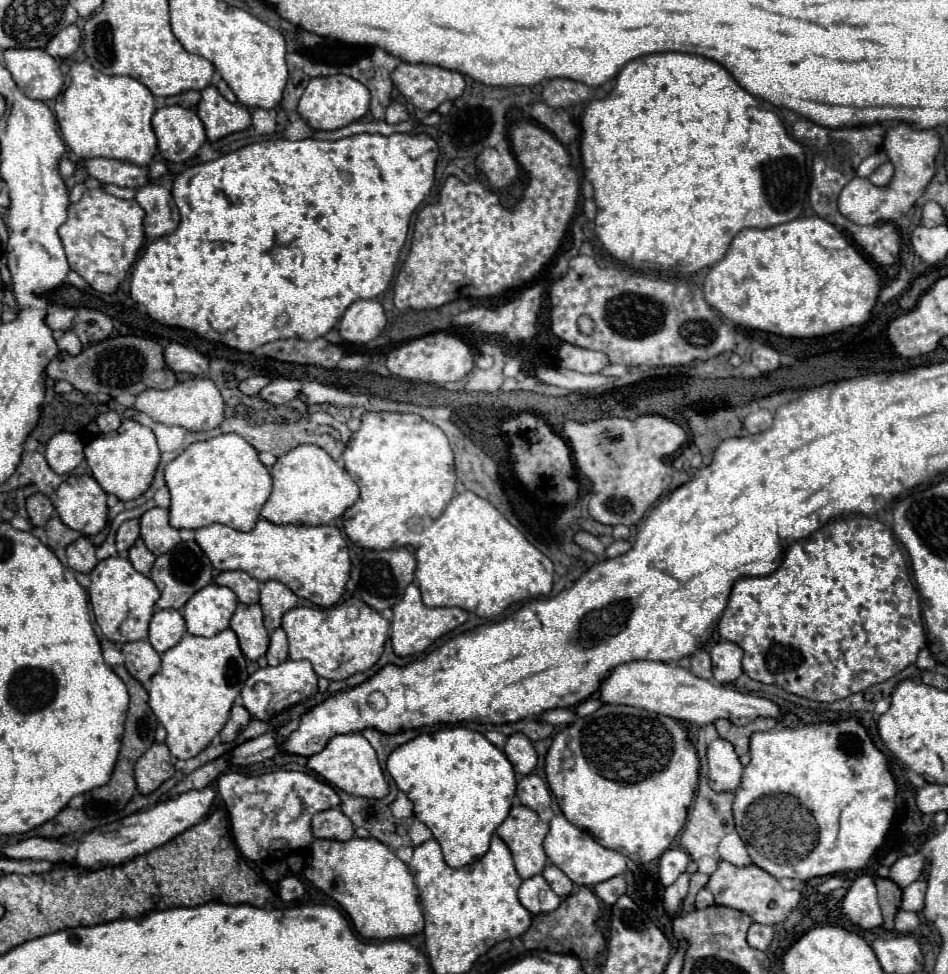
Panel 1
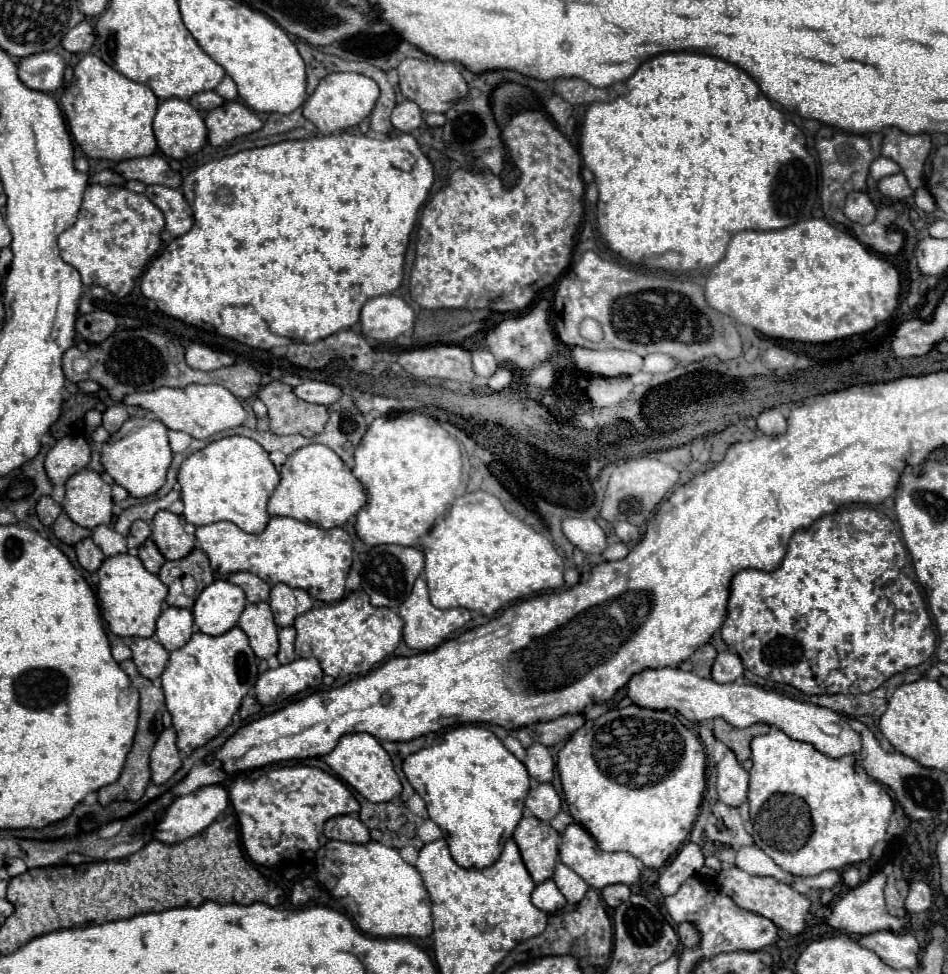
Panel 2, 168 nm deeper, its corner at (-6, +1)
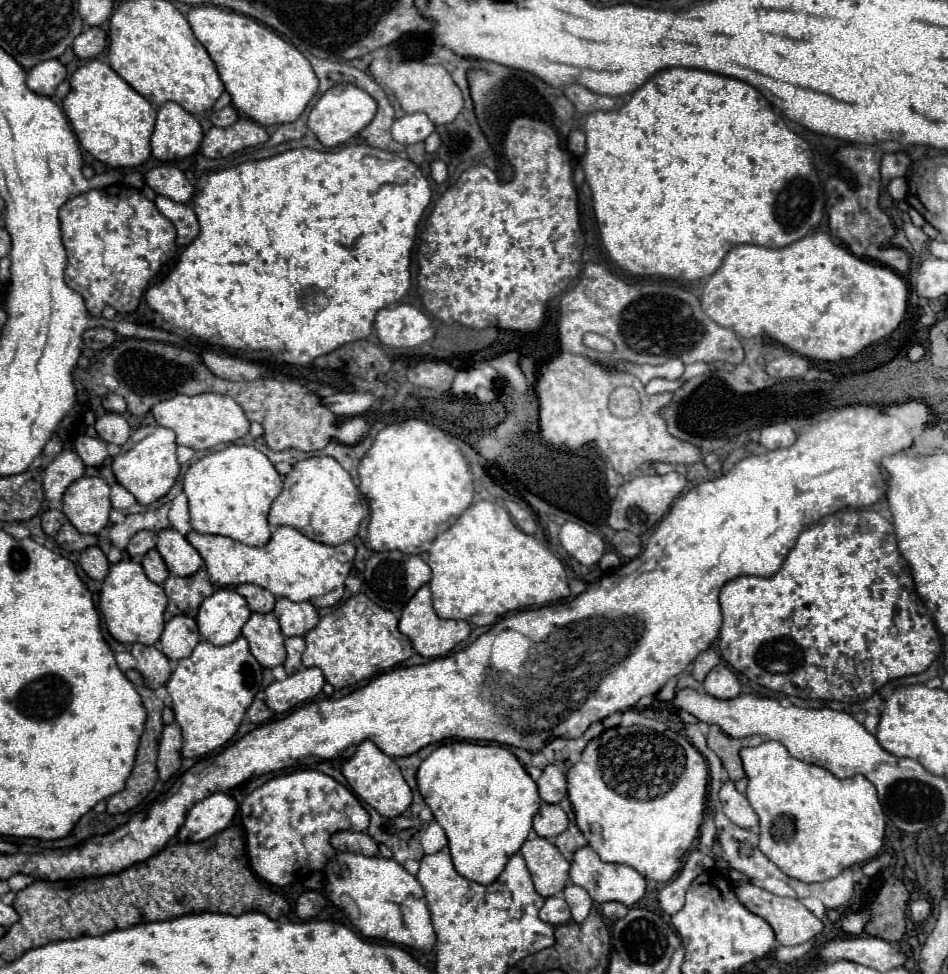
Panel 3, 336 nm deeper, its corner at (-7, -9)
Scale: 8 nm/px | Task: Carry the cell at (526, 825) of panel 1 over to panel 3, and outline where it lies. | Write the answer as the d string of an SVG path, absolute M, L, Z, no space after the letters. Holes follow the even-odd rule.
M534 836L526 840L520 854L526 860L536 892L540 896L550 898L564 890L570 880L570 862L548 838Z

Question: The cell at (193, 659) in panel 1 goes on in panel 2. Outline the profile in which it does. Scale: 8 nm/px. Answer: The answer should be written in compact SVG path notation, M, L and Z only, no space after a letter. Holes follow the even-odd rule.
M239 626L221 636L195 632L183 648L171 652L161 680L165 706L173 716L173 728L177 730L177 748L189 756L215 738L231 722L233 714L237 714L243 696L257 680L255 654L247 634Z

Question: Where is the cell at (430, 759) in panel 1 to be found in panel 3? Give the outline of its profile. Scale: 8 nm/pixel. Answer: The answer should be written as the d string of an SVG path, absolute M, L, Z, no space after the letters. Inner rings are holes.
M448 742L438 746L418 768L416 782L424 802L430 806L434 820L444 826L448 834L448 846L456 870L478 884L492 884L512 854L516 854L526 842L532 830L532 818L538 812L542 800L538 796L536 782L528 776L518 758L502 746L480 746L470 742Z

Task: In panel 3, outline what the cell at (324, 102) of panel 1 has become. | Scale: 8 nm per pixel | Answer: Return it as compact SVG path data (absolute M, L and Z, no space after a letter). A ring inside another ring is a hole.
M336 84L328 92L324 92L324 96L310 110L308 128L318 136L318 140L326 148L334 148L354 138L362 128L366 128L374 118L374 114L376 114L376 102L368 92L360 90L354 84Z

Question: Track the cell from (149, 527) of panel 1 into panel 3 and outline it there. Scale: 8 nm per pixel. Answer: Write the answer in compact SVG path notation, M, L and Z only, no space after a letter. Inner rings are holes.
M160 530L156 534L156 550L164 558L170 574L174 576L192 576L202 568L202 558L196 548L176 530Z

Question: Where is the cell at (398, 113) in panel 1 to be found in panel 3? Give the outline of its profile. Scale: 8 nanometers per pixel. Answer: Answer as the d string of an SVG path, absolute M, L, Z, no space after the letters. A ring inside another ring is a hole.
M406 114L392 124L392 138L404 146L424 142L432 132L434 124L426 114Z

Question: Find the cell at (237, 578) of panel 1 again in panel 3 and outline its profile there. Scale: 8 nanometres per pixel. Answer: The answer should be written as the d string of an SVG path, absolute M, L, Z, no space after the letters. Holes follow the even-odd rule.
M240 584L236 586L236 592L246 598L252 612L272 612L274 608L276 596L266 588L260 588L256 584Z

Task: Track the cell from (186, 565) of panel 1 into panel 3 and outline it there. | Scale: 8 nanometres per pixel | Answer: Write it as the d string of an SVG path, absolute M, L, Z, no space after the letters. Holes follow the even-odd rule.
M198 570L196 574L188 576L188 578L170 576L162 586L168 596L170 614L196 616L200 602L204 598L208 598L208 594L214 594L214 586L210 584L208 574L204 570Z

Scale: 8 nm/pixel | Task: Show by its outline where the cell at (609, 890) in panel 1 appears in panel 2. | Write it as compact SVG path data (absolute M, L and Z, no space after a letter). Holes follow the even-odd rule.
M611 884L611 886L605 886L601 890L601 896L603 900L607 902L607 906L619 906L623 900L627 900L631 896L631 888L627 884Z

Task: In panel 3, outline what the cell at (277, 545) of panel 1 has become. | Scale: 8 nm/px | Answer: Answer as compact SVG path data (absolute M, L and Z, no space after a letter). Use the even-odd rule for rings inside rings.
M280 526L262 548L252 548L226 536L210 536L194 530L186 534L186 540L202 556L208 578L216 588L250 582L270 590L278 598L312 602L314 606L336 606L340 602L344 594L344 580L351 572L356 556L356 548L350 542L340 546L318 544L290 526Z

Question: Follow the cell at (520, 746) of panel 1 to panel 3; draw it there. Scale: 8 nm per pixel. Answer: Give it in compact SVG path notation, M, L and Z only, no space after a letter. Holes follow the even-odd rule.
M550 764L544 768L540 780L538 780L540 798L548 804L558 804L568 792L566 792L566 776L560 772L558 766Z

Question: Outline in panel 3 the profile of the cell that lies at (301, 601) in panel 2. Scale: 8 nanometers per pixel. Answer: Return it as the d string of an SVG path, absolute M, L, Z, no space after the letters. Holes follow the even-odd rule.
M278 598L274 614L284 636L304 636L318 624L318 612L310 602L290 602L288 598Z

